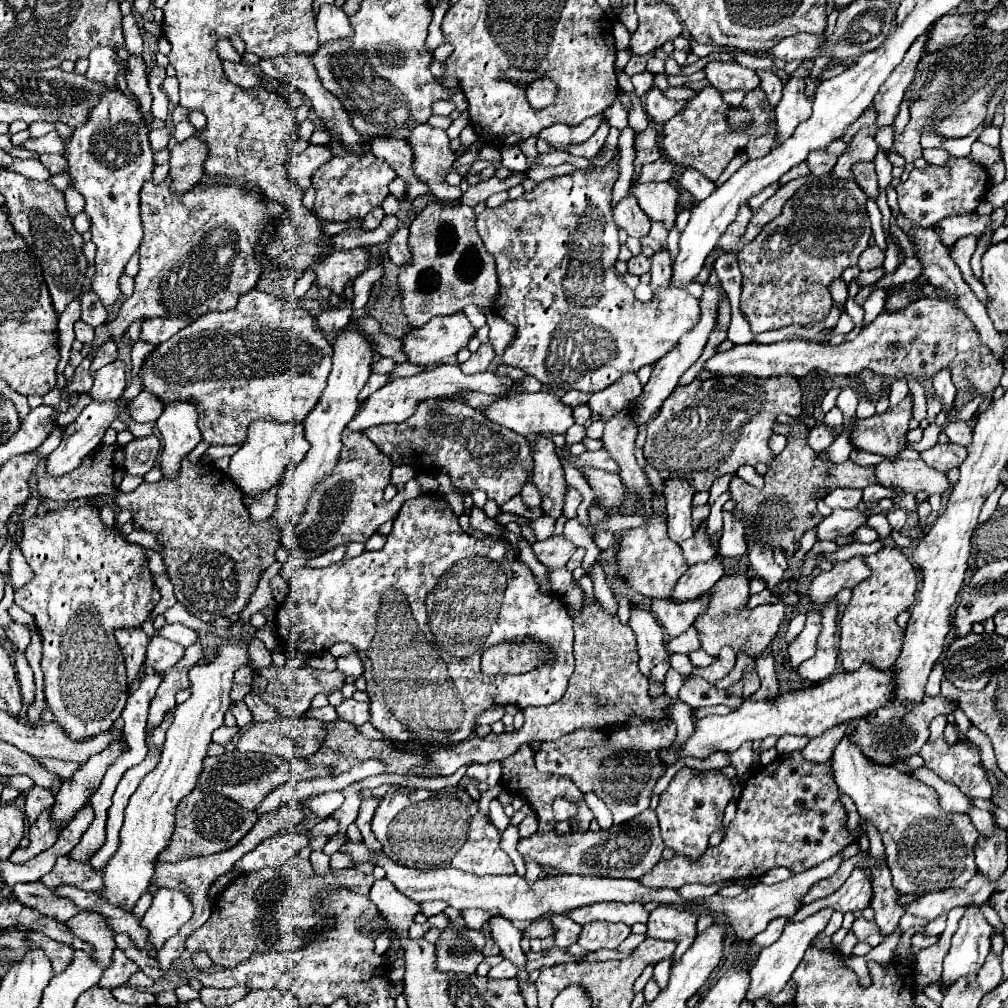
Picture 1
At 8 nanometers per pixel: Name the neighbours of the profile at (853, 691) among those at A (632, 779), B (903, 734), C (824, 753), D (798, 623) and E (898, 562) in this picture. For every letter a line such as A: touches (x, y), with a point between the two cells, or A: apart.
A: touches (661, 759)
B: touches (871, 711)
C: touches (832, 727)
D: apart
E: touches (871, 664)

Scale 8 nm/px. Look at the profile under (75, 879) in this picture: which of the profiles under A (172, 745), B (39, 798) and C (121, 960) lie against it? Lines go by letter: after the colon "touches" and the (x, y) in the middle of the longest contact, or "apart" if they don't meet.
A: touches (102, 881)
B: apart
C: apart

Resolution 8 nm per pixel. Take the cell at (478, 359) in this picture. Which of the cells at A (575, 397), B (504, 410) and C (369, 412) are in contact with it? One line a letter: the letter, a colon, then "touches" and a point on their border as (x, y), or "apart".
A: apart
B: apart
C: touches (470, 374)

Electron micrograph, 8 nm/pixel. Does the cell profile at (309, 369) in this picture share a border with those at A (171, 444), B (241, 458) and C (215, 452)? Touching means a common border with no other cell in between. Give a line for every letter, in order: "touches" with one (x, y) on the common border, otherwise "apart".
A: touches (196, 409)
B: touches (267, 419)
C: touches (225, 444)

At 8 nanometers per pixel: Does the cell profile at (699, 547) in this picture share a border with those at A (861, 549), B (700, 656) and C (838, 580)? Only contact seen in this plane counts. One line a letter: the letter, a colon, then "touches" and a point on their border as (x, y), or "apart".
A: apart
B: apart
C: apart

